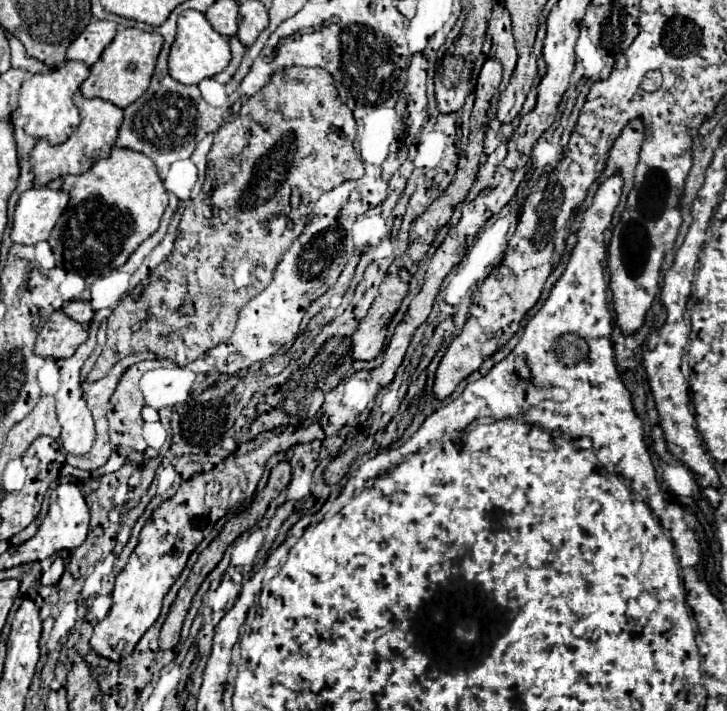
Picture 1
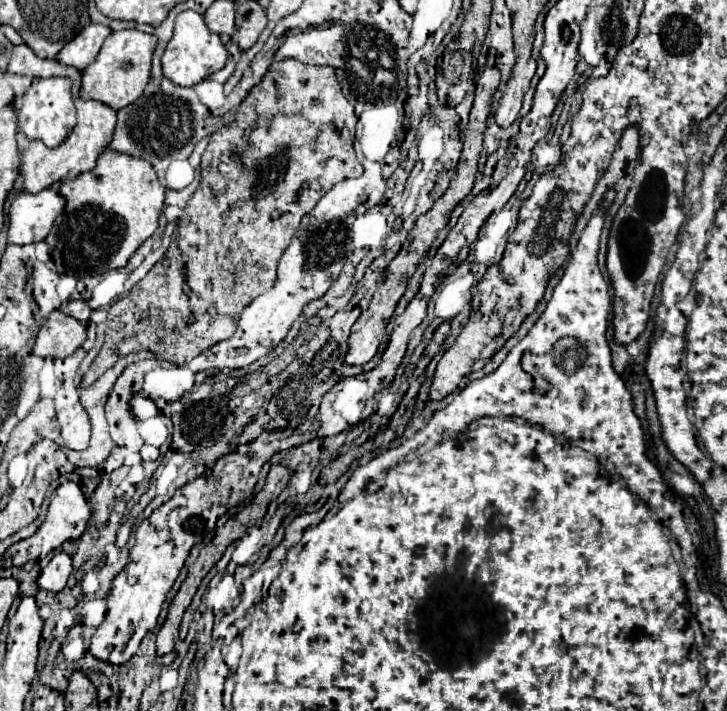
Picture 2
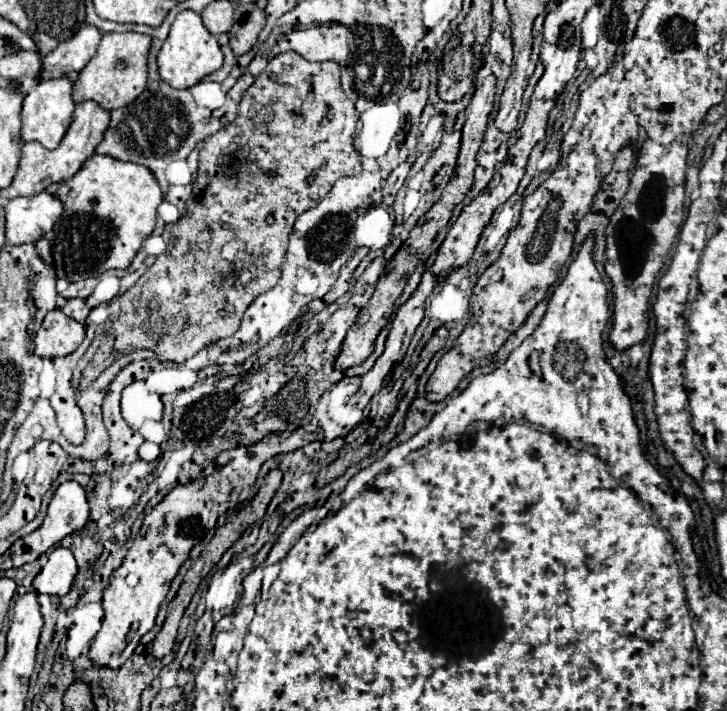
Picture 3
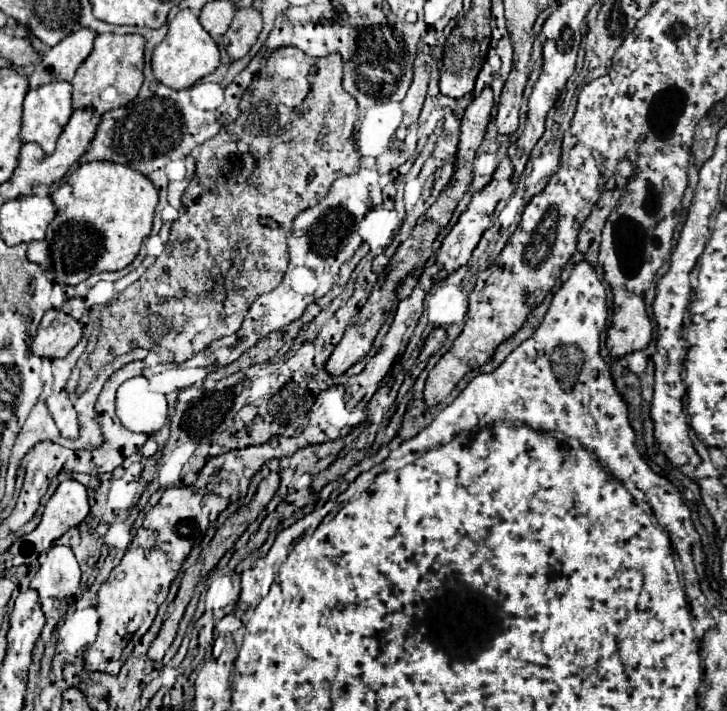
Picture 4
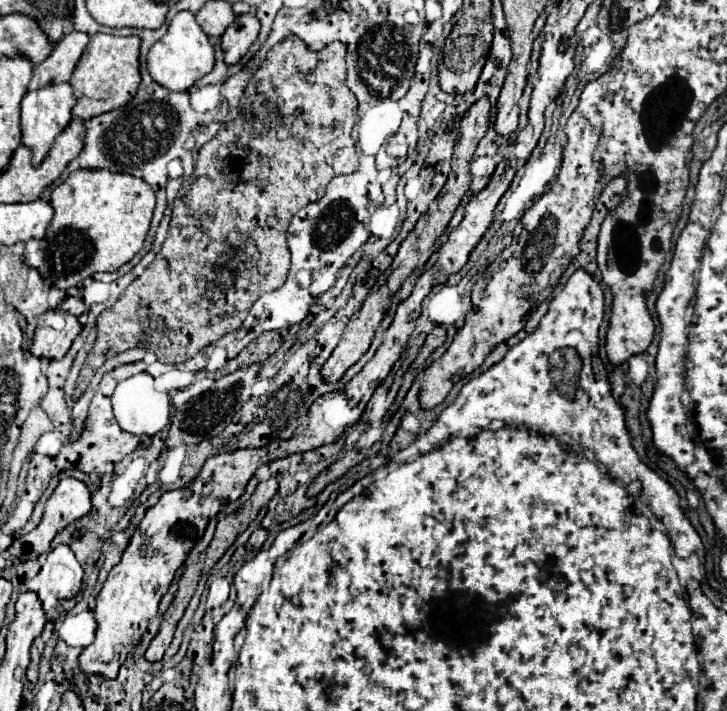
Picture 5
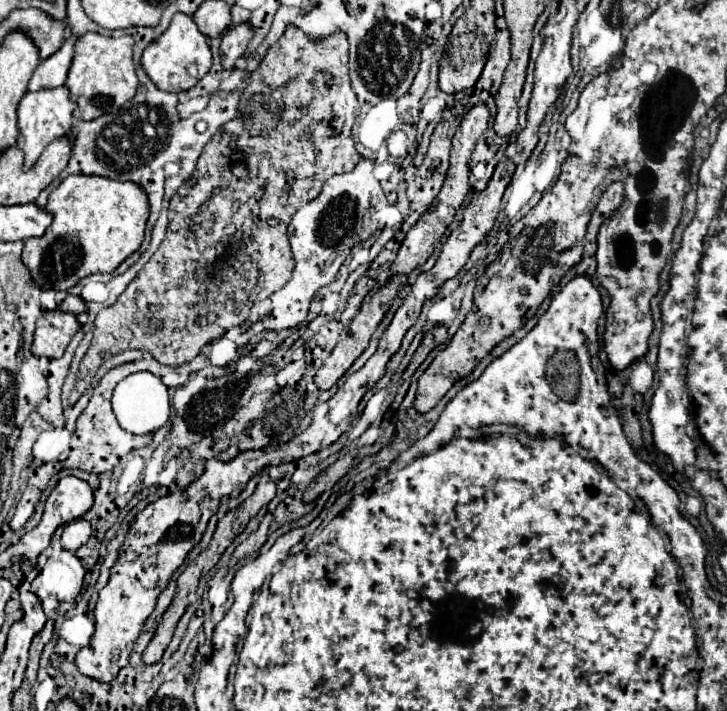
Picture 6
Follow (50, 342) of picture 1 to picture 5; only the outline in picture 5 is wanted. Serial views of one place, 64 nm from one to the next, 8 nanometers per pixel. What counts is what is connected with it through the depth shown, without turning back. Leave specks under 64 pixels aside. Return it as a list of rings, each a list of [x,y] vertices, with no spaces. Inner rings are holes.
[[[56,308],[48,310],[38,318],[36,334],[34,334],[34,344],[30,352],[34,356],[46,356],[46,358],[64,358],[68,352],[72,340],[80,334],[82,326],[76,316]]]

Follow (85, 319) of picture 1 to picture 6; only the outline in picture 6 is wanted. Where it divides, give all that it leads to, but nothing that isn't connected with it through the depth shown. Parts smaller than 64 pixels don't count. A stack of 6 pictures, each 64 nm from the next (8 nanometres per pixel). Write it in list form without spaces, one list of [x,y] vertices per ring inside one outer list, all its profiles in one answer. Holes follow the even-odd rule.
[[[68,294],[68,296],[62,300],[60,310],[64,310],[64,312],[70,312],[70,314],[78,316],[78,314],[86,312],[86,302],[84,302],[80,296],[72,296],[72,294]]]

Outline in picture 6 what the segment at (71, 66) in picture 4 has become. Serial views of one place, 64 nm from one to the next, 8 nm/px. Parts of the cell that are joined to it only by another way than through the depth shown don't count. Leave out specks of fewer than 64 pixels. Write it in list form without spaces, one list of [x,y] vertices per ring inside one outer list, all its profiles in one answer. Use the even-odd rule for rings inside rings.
[[[70,36],[58,52],[54,52],[50,58],[40,62],[40,66],[34,70],[28,82],[28,92],[36,92],[42,88],[56,88],[64,84],[72,56],[74,56],[76,40],[78,40],[76,36]]]

